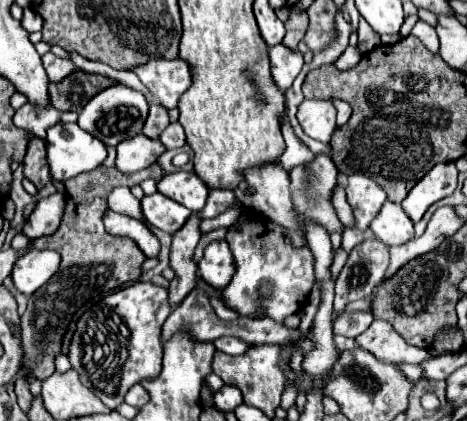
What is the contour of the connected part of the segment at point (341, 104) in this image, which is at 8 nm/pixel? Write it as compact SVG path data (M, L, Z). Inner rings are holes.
M330 98L330 102L332 102L332 104L336 106L336 110L338 110L338 126L346 124L348 118L350 118L350 114L352 114L350 104L346 104L344 100L336 100L336 98Z

